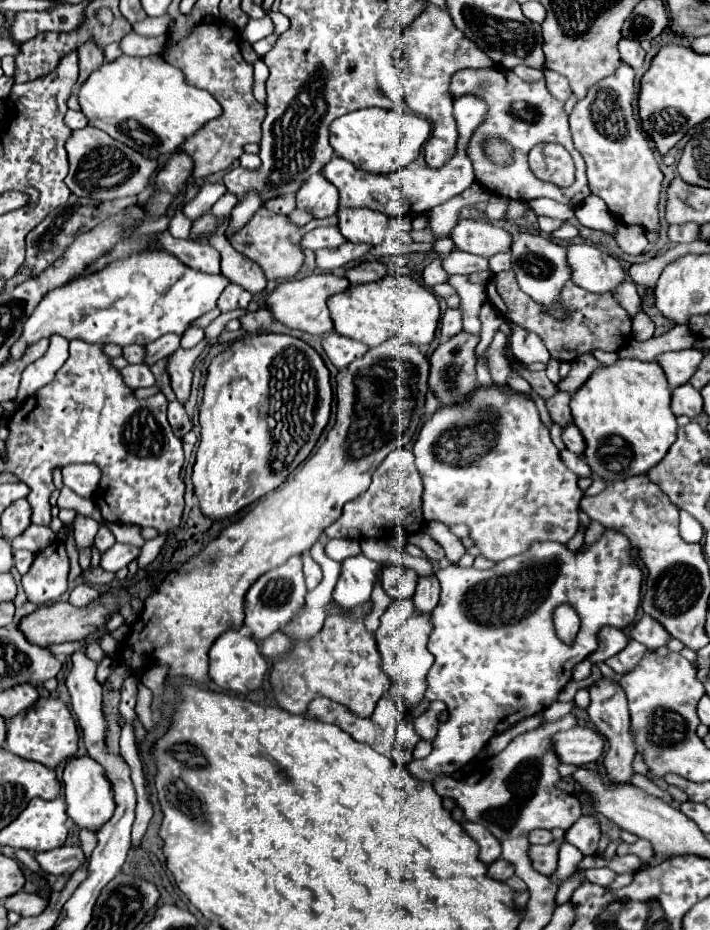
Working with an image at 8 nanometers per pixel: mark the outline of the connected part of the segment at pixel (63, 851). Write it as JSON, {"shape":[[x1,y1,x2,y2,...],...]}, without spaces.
{"shape":[[60,846,56,850,36,854,36,860,44,872,64,876,72,874,80,864,84,864,86,856,80,846]]}

